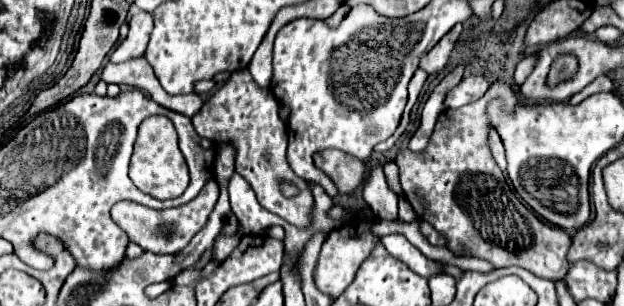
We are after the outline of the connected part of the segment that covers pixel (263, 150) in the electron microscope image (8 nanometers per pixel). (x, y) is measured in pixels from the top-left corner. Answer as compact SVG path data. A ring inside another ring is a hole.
M238 70L230 76L230 80L202 106L202 110L194 116L194 130L202 138L210 138L214 142L232 140L236 148L236 172L238 174L264 174L264 194L266 194L266 210L274 214L282 214L284 220L296 224L296 228L308 228L312 224L312 198L298 198L298 196L312 196L306 188L306 182L294 176L292 168L288 166L286 157L288 147L287 126L280 118L280 104L274 100L268 88L258 88L254 78L248 70ZM282 184L294 184L300 192L292 198L282 194Z

